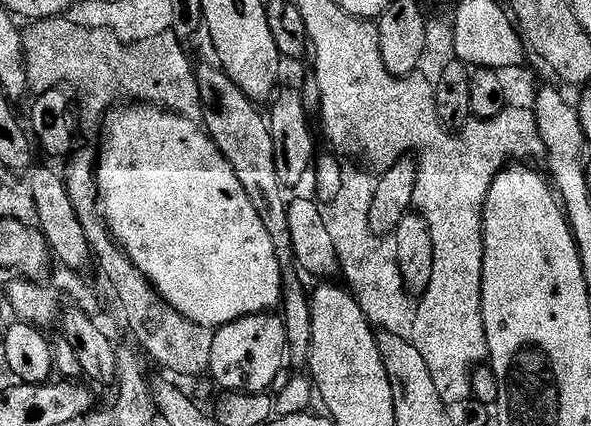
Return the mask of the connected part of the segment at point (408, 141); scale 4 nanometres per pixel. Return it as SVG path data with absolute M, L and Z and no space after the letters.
M368 19L348 20L349 27L316 27L310 26L309 41L311 44L311 55L317 58L317 72L315 78L319 85L319 93L321 94L321 106L319 114L321 114L321 123L325 126L325 135L337 147L342 147L349 155L354 155L357 159L362 159L365 163L370 163L374 167L372 170L377 173L383 173L391 165L395 165L398 159L412 156L415 154L415 162L417 165L417 184L413 190L413 207L416 214L423 216L427 221L427 225L431 229L431 241L433 242L433 272L431 273L431 285L425 290L425 294L420 296L417 303L417 316L415 317L415 329L413 330L412 341L419 349L419 354L423 357L423 361L427 361L427 369L431 369L431 381L435 381L435 390L439 392L439 397L443 397L443 401L447 405L460 405L470 402L473 394L473 373L478 367L482 366L489 358L489 346L487 345L487 333L483 325L483 309L481 308L481 282L483 281L483 253L485 252L485 202L487 201L487 193L491 193L491 185L495 181L495 177L506 167L510 166L514 161L533 161L529 159L541 159L545 154L545 146L539 135L539 125L537 118L533 115L532 110L528 106L516 107L510 105L505 108L503 113L499 113L499 117L491 117L490 119L471 118L469 122L460 129L459 134L450 133L444 124L441 123L439 113L436 112L436 97L434 95L434 84L425 79L421 73L414 73L404 77L392 75L387 69L387 65L383 65L383 53L379 53L379 29L376 22Z

